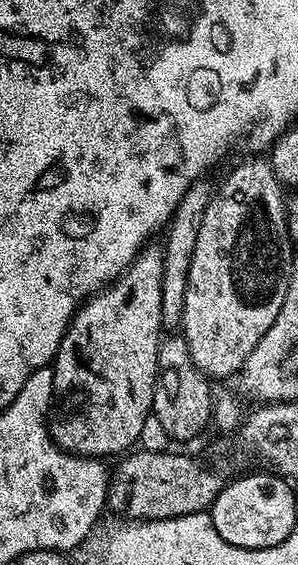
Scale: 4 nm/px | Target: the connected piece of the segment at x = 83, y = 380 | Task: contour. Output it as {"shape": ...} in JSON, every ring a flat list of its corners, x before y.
{"shape":[[144,247,120,277,84,300,57,347,53,362,56,390,76,389,87,400,80,413,50,426,51,438,66,453,118,458,138,442,145,419,152,416,153,391,159,374,159,329,164,324,161,315,163,250,151,248]]}

